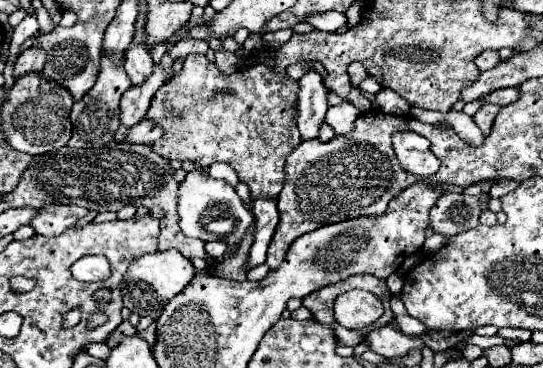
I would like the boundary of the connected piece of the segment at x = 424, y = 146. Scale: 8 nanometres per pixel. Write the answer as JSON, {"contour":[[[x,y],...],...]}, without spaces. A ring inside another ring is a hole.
{"contour":[[[395,133],[393,149],[401,167],[417,177],[429,177],[439,169],[439,159],[429,149],[429,141],[417,133]]]}

